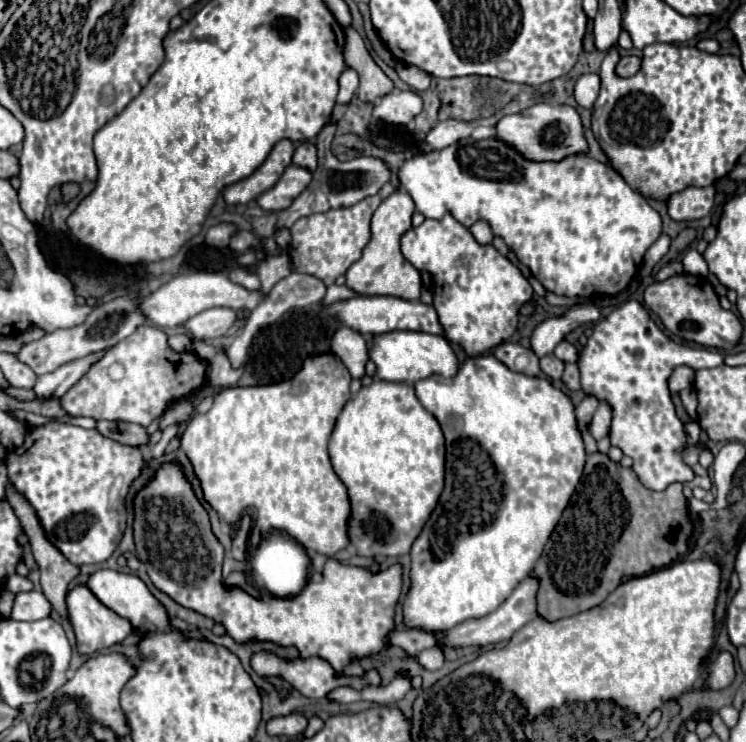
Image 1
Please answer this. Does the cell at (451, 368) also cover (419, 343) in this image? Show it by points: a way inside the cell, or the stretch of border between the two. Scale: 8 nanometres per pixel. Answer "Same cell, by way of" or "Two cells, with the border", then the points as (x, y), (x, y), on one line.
Same cell, by way of (425, 355)

